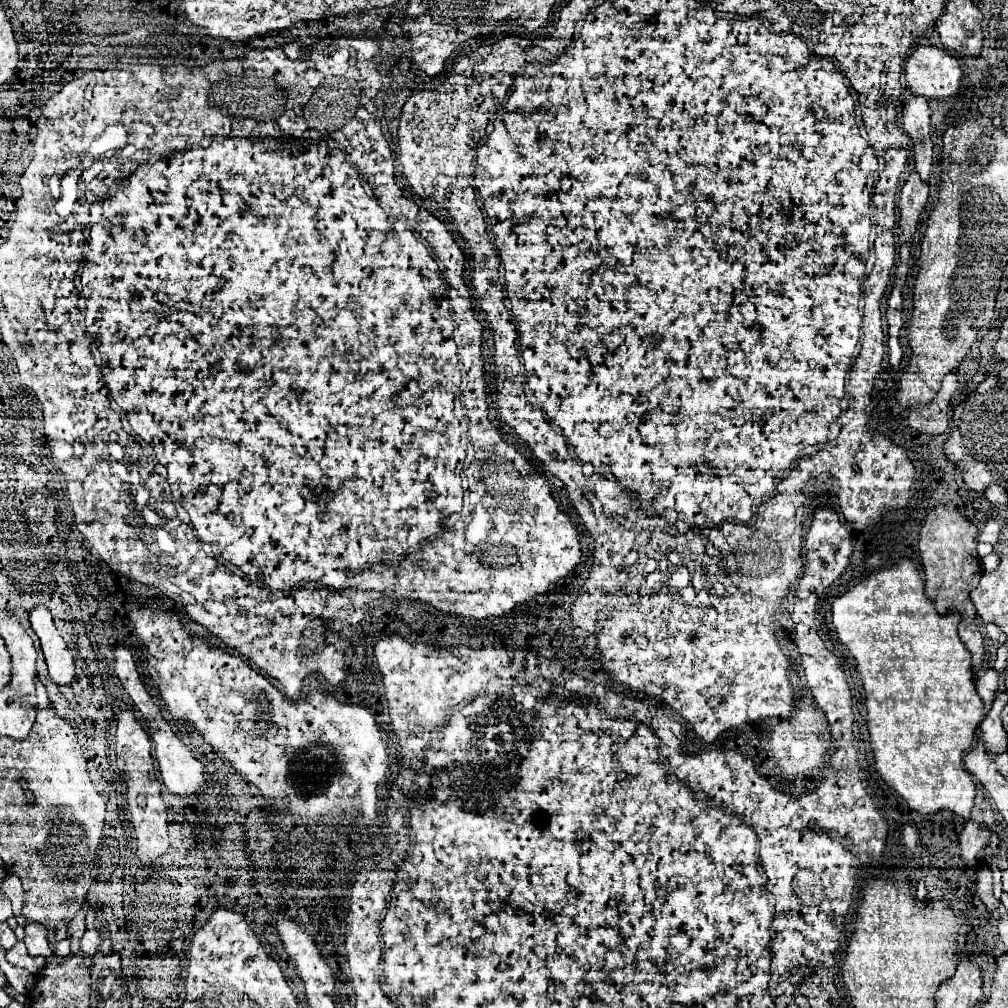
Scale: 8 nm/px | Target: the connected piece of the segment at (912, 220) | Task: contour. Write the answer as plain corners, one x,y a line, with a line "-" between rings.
911,174
901,190
901,222
899,226
917,226
919,214
925,208
929,198
929,186
919,178
919,174

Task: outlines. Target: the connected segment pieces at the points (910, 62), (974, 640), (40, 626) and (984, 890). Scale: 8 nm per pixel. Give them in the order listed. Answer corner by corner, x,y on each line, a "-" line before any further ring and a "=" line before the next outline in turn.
933,44
915,46
905,64
909,90
929,100
945,100
957,94
961,76
959,60
=
953,504
937,506
933,508
921,528
921,564
925,572
925,594
933,600
935,610
939,614
947,614
949,610
959,610
961,624
959,624
959,636
963,644
973,654
973,668
979,670
983,664
983,636
975,624
977,612
975,606
969,600
969,592
979,584
981,578
981,562
977,554
977,536
979,530
973,522
969,522
=
37,606
29,614
31,628
41,640
41,650
45,654
45,662
49,668
49,676
55,684
69,684
75,674
75,664
73,664
73,654
67,648
65,640
61,638
51,612
45,606
=
981,868
979,870
979,876
977,876
977,896
987,906
989,912
997,912
999,900
993,896
993,880
991,880
991,870
989,868

